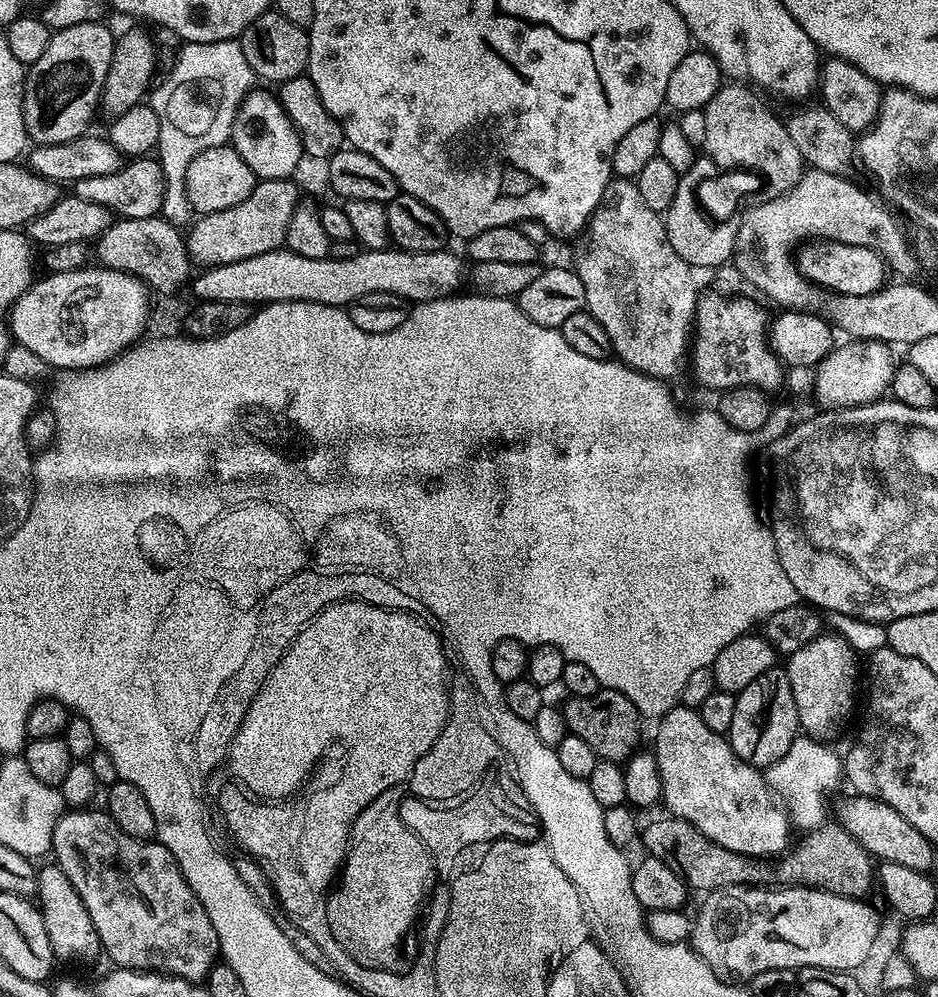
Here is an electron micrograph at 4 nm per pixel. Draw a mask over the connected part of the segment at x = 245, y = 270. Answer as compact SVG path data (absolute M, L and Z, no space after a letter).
M395 246L361 250L354 258L302 258L302 254L289 252L287 247L275 248L266 254L254 254L254 258L242 258L242 262L230 262L226 266L204 268L196 280L197 297L200 300L222 302L246 302L253 306L281 304L287 300L301 300L344 308L354 303L362 294L394 294L409 302L443 300L457 291L460 284L460 260L449 250L439 252L405 252Z

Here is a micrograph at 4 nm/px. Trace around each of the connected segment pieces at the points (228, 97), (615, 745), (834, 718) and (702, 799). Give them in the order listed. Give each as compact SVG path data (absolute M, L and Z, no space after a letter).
M239 39L219 40L218 42L206 42L205 44L185 43L183 47L184 49L181 50L180 57L176 60L176 65L172 68L172 73L170 73L160 85L157 83L150 92L150 103L154 114L158 114L158 122L160 123L158 159L160 164L174 164L174 178L184 178L186 170L190 166L190 162L195 156L202 154L202 150L206 150L207 148L222 148L231 141L232 123L236 117L236 112L240 109L240 103L244 101L245 96L253 91L254 88L254 84L252 84L252 80L254 81L254 73L250 62L246 62L246 54L242 54L242 46L240 45Z
M601 688L598 694L574 696L565 699L565 701L565 704L562 704L562 711L569 733L582 738L582 742L586 742L586 746L590 746L590 750L594 750L596 757L601 760L613 760L615 764L623 765L637 755L639 748L636 747L640 744L642 717L634 706L634 702L630 702L630 698L626 698L626 694L615 692L609 688Z
M821 634L806 646L792 653L786 660L786 671L790 678L790 690L794 690L794 706L798 706L800 727L807 735L821 741L831 741L831 736L843 726L856 704L856 659L858 653L837 634Z
M671 708L667 714L659 717L657 724L660 725L656 728L654 755L656 769L660 772L662 804L668 807L667 811L678 820L690 822L698 831L706 834L706 838L718 842L718 846L726 846L726 850L757 858L779 857L790 844L790 821L769 792L761 769L738 758L727 739L721 733L710 730L695 708Z

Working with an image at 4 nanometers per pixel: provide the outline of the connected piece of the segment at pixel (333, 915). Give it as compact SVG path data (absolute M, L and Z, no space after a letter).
M405 783L394 785L374 798L358 815L352 825L348 854L344 857L338 883L331 889L325 903L329 928L342 949L350 954L350 958L354 958L361 966L387 972L405 972L409 968L409 957L404 957L404 935L415 924L417 927L416 915L420 907L422 912L430 893L438 884L431 849L404 824L400 816L401 802L407 795Z

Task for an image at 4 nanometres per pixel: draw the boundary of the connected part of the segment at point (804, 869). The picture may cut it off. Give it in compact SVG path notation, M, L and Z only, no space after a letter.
M826 822L820 828L803 833L800 841L793 843L775 861L776 884L818 888L835 896L864 898L874 888L874 860L867 850L838 822Z

